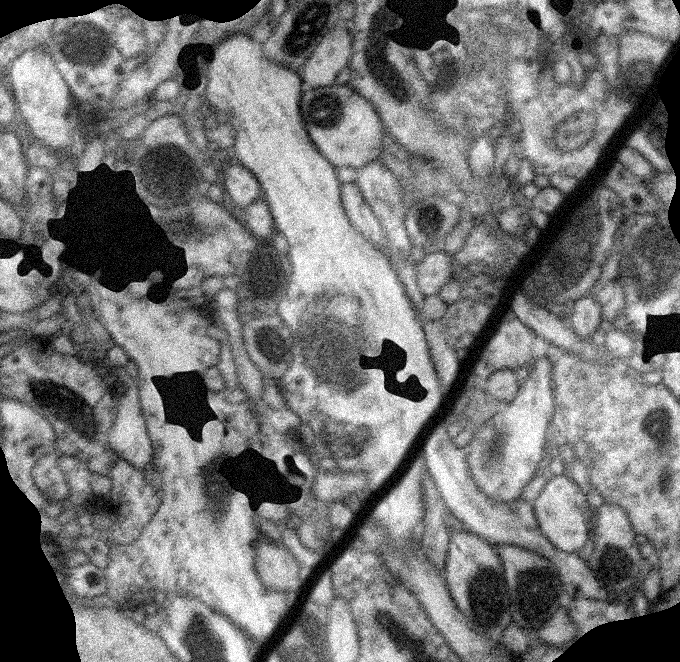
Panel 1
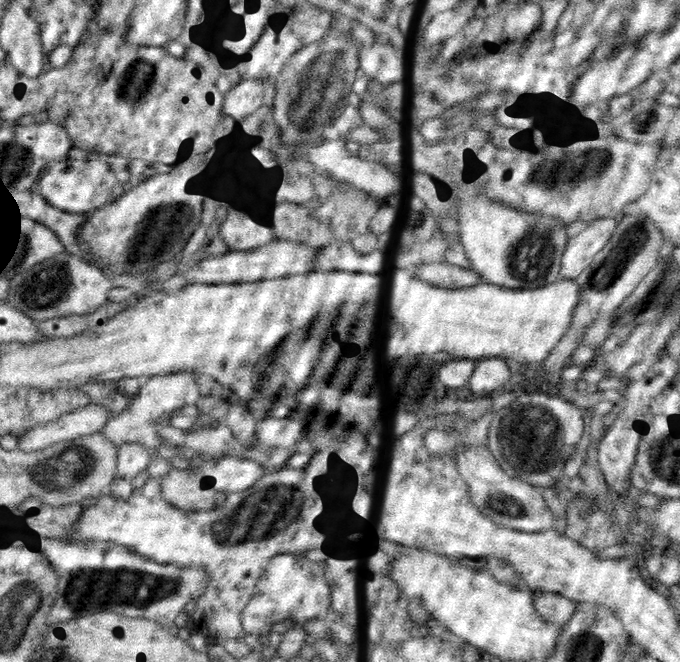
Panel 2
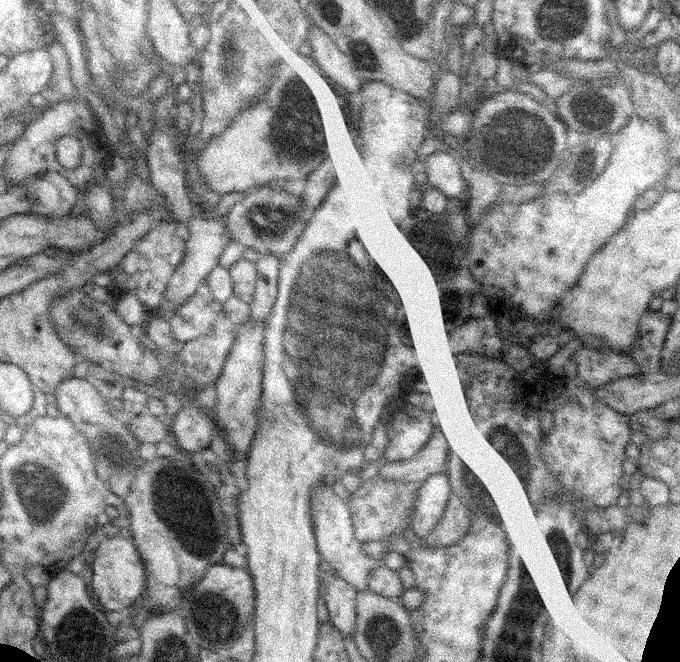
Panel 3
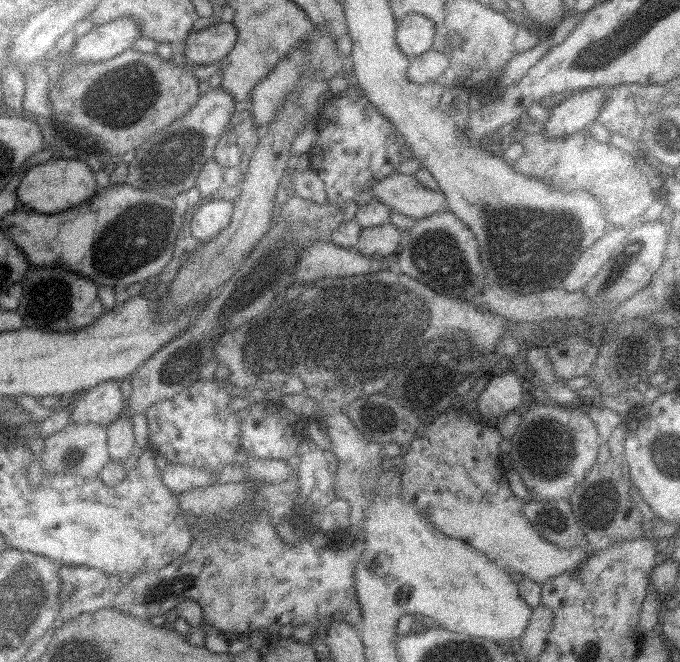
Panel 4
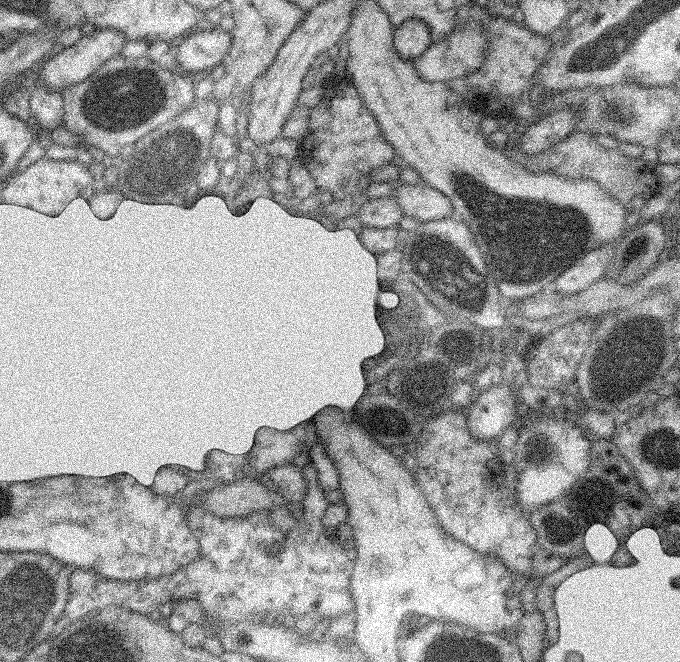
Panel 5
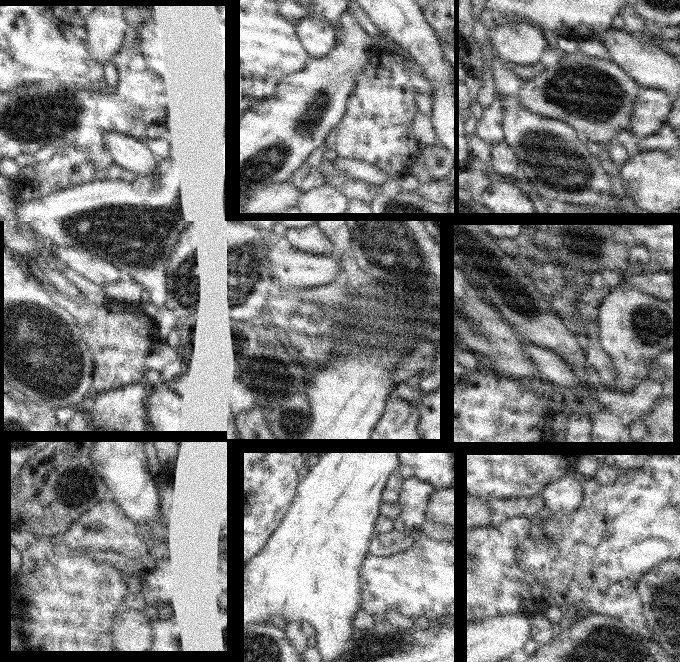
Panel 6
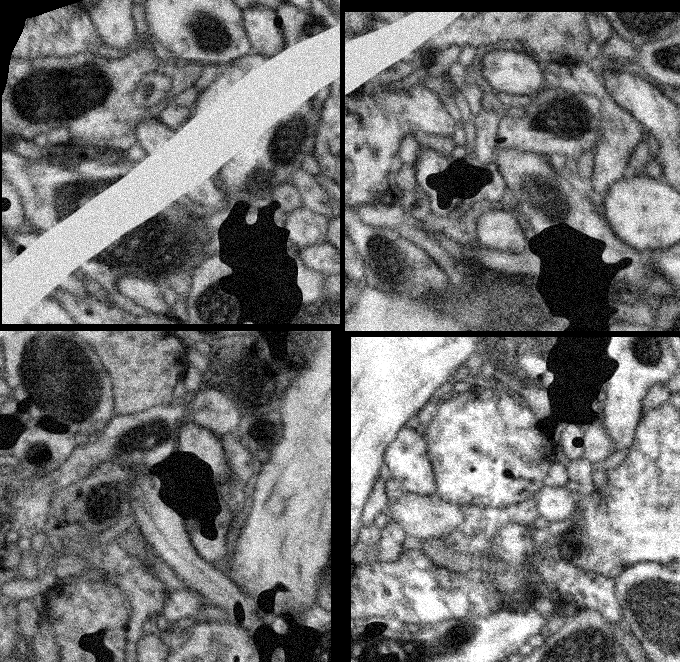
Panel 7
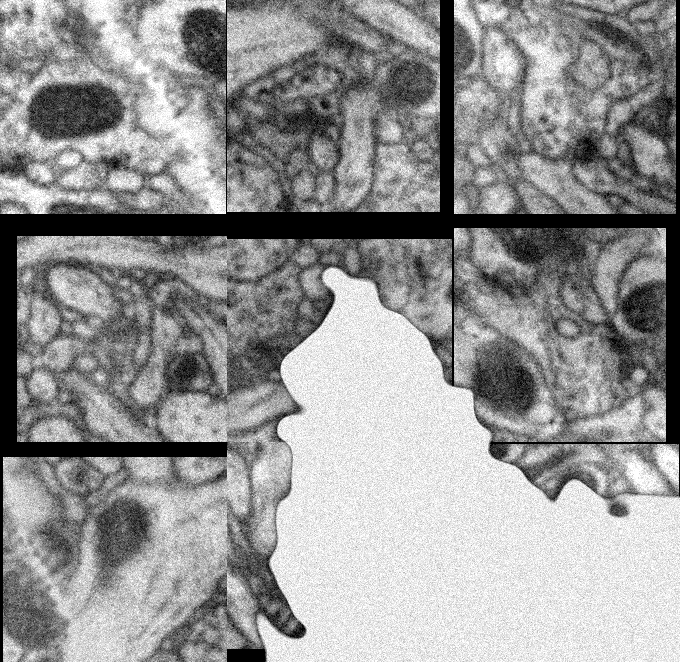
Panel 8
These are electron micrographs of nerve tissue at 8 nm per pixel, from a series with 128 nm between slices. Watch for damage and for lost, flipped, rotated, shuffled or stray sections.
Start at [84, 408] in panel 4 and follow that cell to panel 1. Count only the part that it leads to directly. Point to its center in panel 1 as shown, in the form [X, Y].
[342, 643]

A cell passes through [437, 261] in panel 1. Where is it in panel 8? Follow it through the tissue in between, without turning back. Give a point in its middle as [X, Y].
[78, 476]

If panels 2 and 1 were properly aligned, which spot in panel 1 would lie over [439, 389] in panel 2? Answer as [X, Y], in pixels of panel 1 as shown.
[248, 246]

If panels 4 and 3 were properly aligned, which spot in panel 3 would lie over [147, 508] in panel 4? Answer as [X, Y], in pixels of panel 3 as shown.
[450, 568]

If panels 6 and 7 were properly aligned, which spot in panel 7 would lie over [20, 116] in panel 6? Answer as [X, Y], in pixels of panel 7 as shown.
[37, 94]

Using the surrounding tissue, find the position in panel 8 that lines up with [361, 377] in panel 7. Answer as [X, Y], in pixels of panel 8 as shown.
[116, 593]

